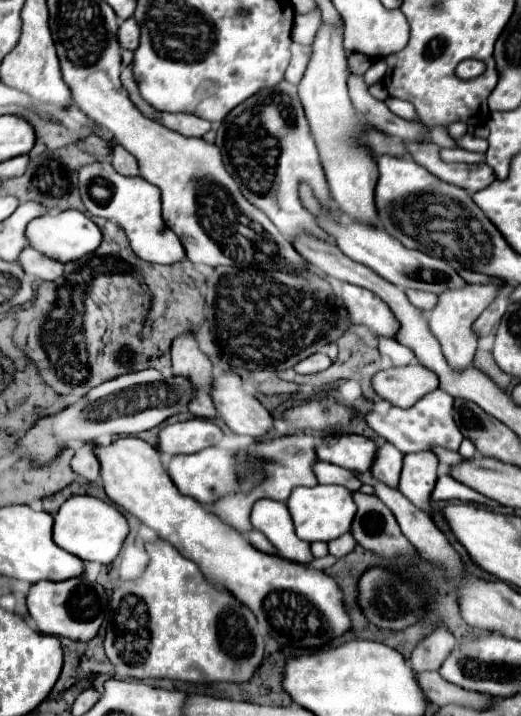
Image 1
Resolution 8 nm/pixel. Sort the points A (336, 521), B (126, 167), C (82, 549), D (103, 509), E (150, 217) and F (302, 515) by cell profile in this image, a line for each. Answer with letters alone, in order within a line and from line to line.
A F
B
C D
E

